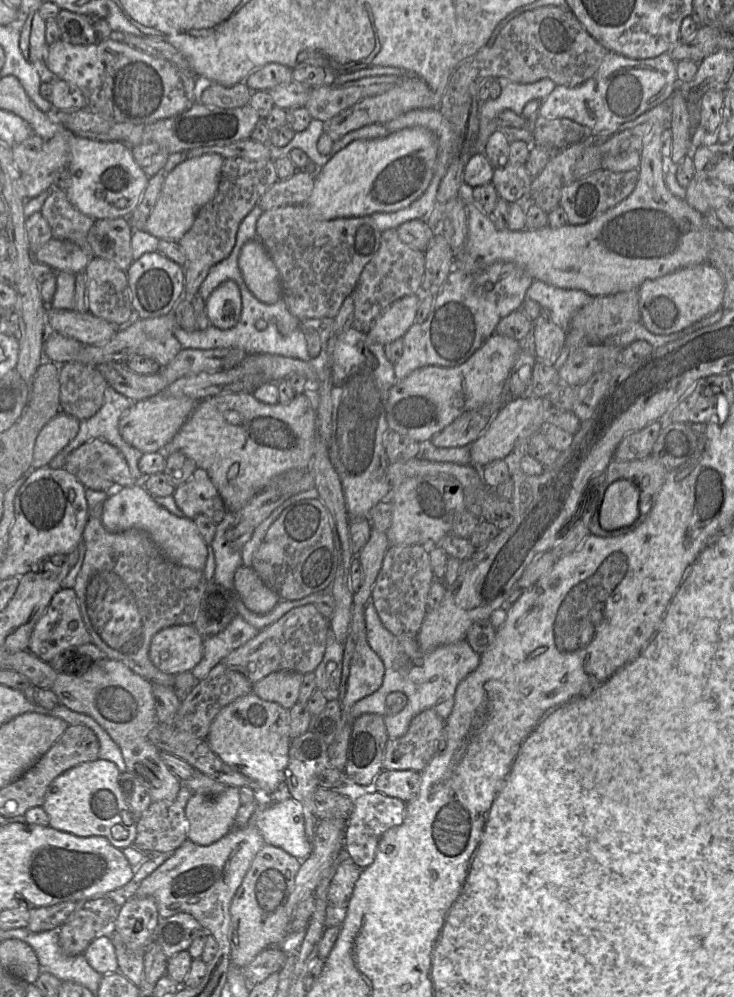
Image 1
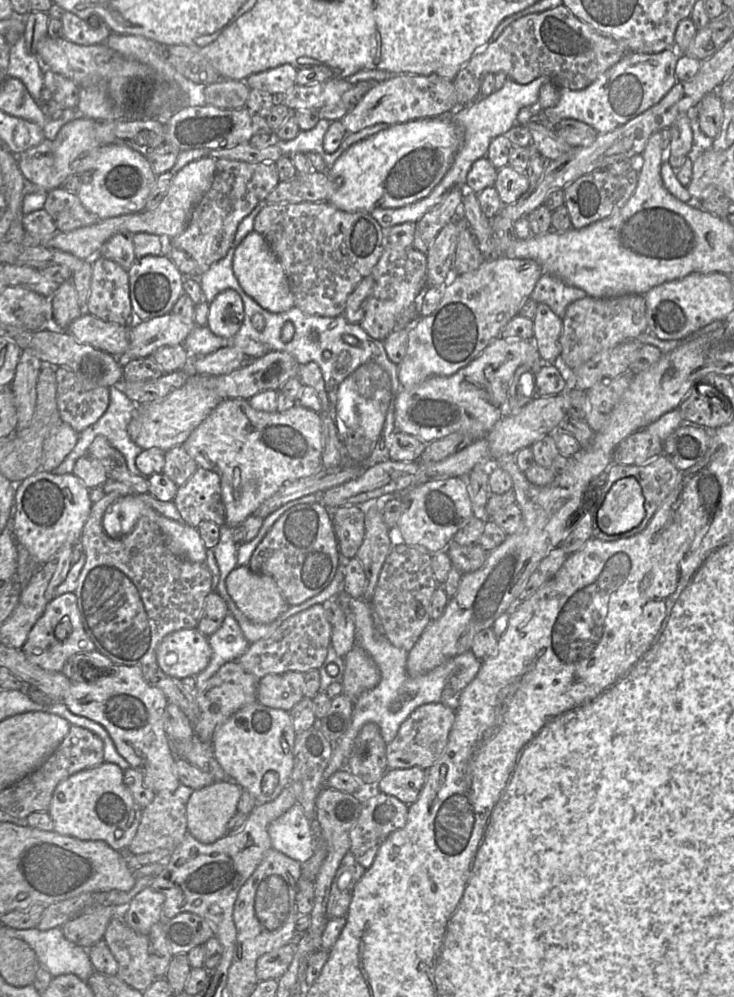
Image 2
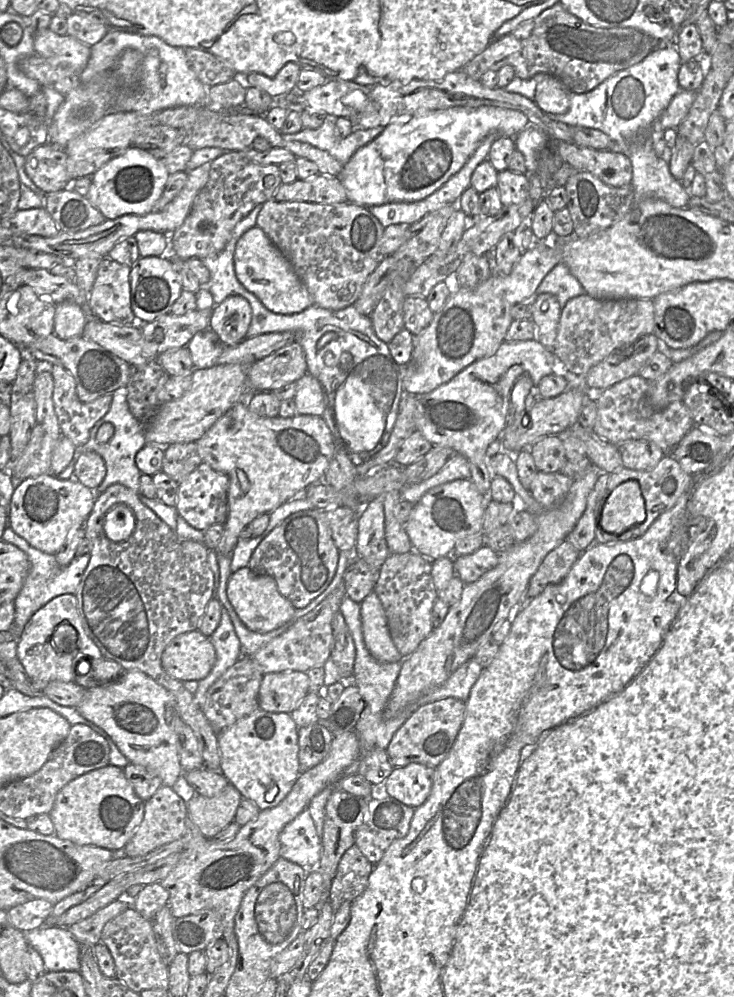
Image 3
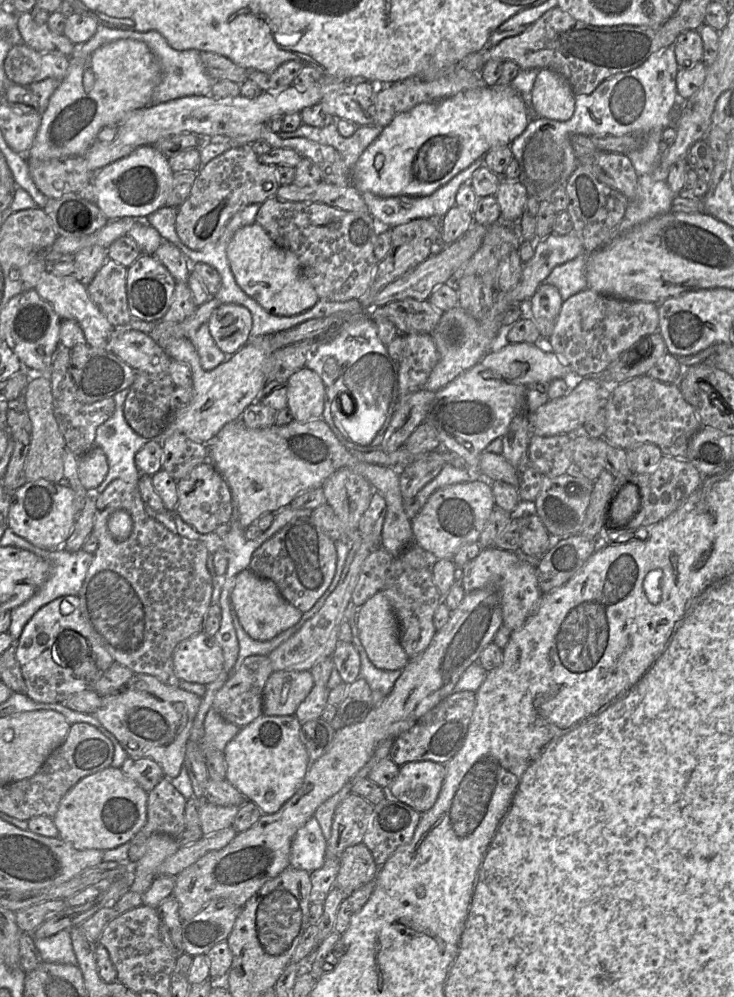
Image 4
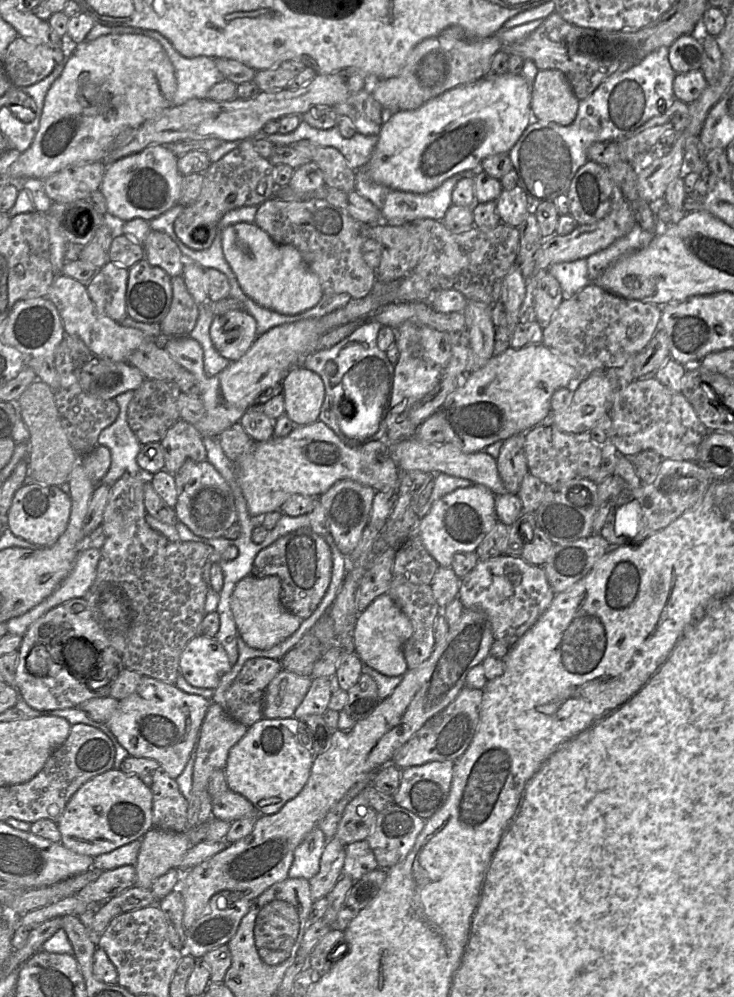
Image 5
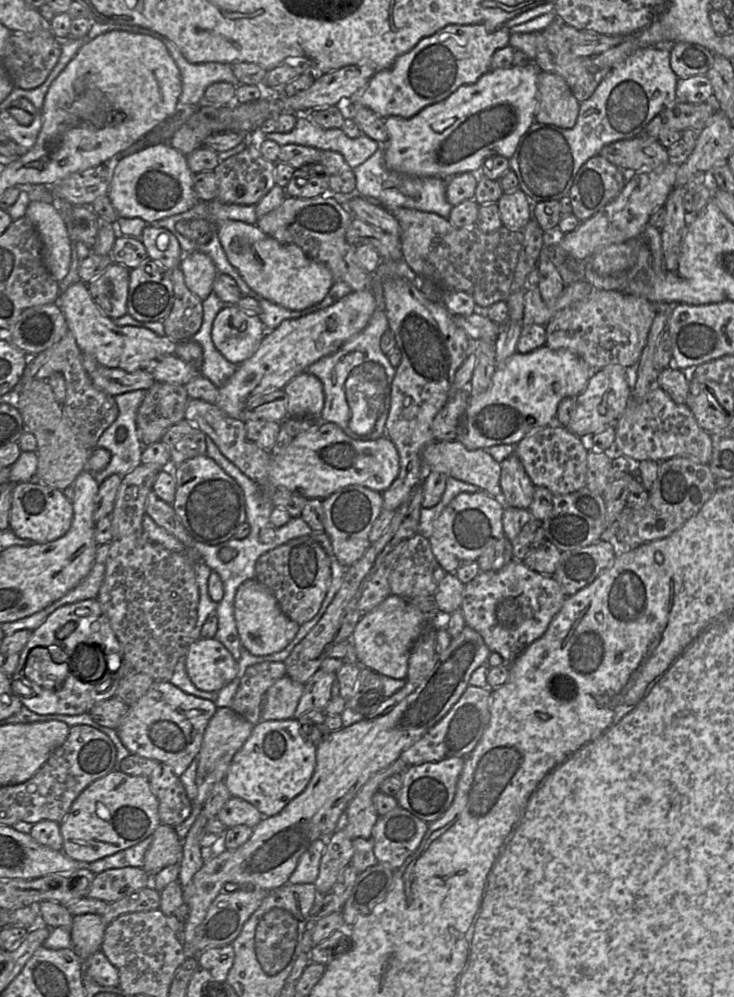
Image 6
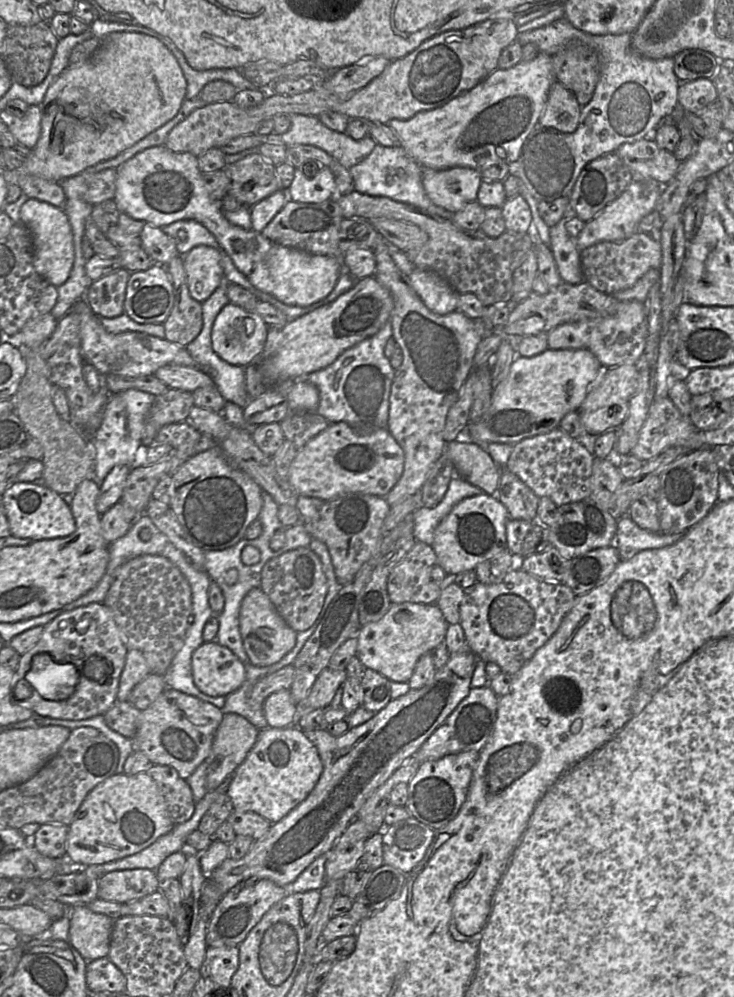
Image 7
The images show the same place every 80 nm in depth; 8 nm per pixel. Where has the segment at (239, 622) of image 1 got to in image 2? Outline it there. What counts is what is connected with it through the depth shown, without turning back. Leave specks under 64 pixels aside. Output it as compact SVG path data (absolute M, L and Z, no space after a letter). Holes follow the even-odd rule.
M228 613L221 627L208 636L212 656L208 666L196 675L196 691L202 691L208 679L227 662L237 660L245 653L250 643L245 638L238 622Z

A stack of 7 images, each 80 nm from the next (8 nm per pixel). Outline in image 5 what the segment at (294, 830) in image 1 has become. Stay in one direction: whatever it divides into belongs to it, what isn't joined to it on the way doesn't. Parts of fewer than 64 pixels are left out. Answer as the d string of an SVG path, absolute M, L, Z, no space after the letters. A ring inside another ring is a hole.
M319 826L313 828L294 851L288 877L310 880L320 870L320 859L328 839Z

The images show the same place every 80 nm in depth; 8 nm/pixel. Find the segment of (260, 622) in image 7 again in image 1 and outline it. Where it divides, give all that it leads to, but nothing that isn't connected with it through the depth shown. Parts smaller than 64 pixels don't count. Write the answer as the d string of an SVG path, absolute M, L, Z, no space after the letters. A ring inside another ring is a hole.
M239 567L234 574L235 590L245 607L256 614L270 612L281 599L252 567Z

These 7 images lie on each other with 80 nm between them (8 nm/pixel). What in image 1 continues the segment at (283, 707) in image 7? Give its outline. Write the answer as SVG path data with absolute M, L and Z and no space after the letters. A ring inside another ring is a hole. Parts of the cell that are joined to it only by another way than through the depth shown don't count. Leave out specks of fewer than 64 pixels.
M295 671L273 672L254 683L253 692L262 700L278 703L290 710L298 702L303 675Z

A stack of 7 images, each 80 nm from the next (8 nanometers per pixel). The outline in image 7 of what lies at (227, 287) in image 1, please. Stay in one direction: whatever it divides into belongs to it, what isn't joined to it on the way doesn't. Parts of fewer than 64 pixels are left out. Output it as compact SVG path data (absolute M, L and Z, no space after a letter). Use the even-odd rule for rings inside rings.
M228 302L219 311L213 322L211 329L212 349L225 362L245 368L261 355L268 331L268 325L258 314Z

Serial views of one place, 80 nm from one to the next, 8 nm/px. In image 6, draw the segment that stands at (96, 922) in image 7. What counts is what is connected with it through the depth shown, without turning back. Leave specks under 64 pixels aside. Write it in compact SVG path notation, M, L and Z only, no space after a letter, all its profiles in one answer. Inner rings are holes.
M82 914L73 916L70 930L72 948L81 960L87 960L100 951L106 929L101 915Z

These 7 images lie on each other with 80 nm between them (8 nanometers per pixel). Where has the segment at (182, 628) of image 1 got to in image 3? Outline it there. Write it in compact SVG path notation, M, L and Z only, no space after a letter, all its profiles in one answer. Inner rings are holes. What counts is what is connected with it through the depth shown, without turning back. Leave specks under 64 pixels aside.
M198 629L176 636L162 653L164 671L182 682L201 680L212 670L216 652L210 637Z

